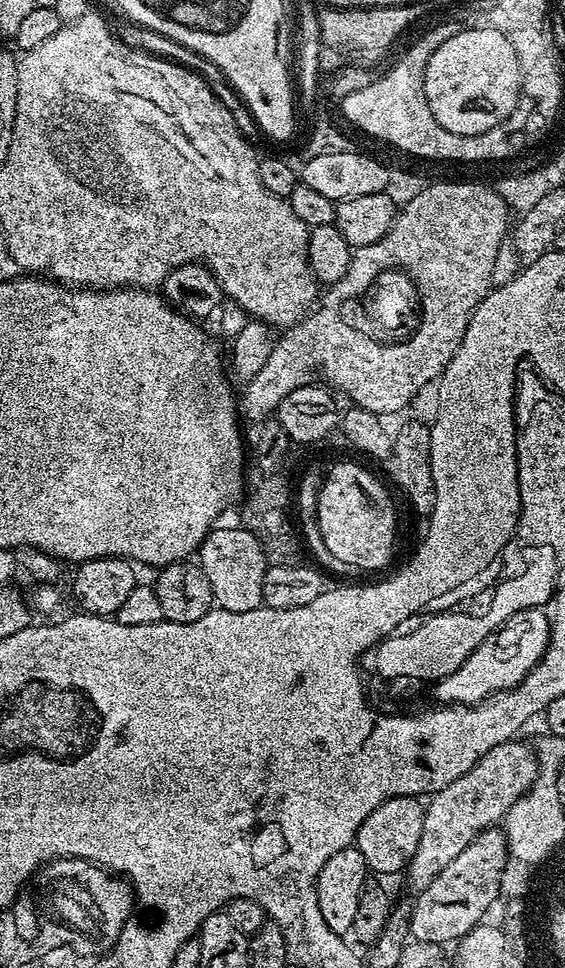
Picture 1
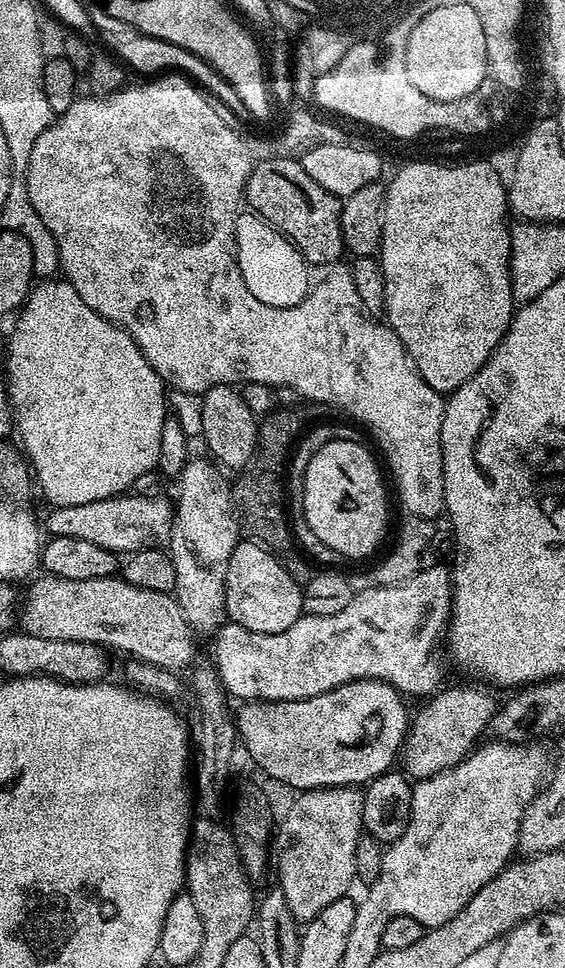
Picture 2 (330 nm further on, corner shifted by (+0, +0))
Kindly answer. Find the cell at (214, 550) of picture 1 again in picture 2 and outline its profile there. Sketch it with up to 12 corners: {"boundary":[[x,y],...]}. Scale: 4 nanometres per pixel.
{"boundary":[[244,538],[226,570],[227,619],[282,634],[304,612],[298,581]]}

